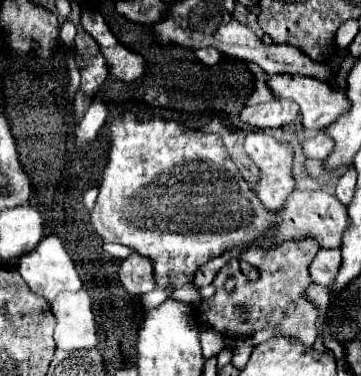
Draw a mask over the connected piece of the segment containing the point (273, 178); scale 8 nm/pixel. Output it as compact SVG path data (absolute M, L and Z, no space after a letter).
M248 134L244 148L262 172L256 192L258 198L266 208L280 210L288 194L294 190L294 178L290 174L292 148L276 142L268 134Z

